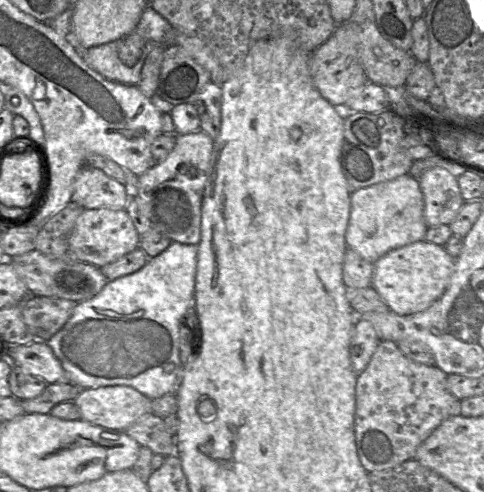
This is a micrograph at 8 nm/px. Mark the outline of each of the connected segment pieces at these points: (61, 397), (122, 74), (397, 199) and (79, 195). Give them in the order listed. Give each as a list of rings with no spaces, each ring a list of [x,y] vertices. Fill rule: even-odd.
[[[73,383],[48,384],[45,390],[33,399],[21,401],[25,413],[48,414],[61,402],[74,401],[82,388]]]
[[[117,40],[90,48],[82,48],[77,44],[77,51],[87,65],[106,79],[127,85],[137,85],[148,55],[148,42],[143,54],[132,66],[124,64],[118,57]]]
[[[409,173],[353,191],[345,233],[347,248],[374,264],[393,249],[424,240],[428,226],[423,211],[424,198],[419,182]]]
[[[84,165],[74,179],[71,201],[84,209],[126,209],[129,195],[124,184],[98,168]]]

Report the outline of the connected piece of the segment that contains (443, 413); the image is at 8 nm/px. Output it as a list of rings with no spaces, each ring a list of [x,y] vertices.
[[[381,340],[367,367],[358,374],[356,381],[355,441],[357,454],[362,466],[369,475],[369,473],[372,472],[385,471],[394,468],[407,460],[413,459],[418,447],[430,436],[430,434],[446,419],[460,415],[460,412],[460,400],[457,399],[448,389],[447,374],[445,372],[435,365],[427,366],[414,362],[402,354],[395,342]]]

